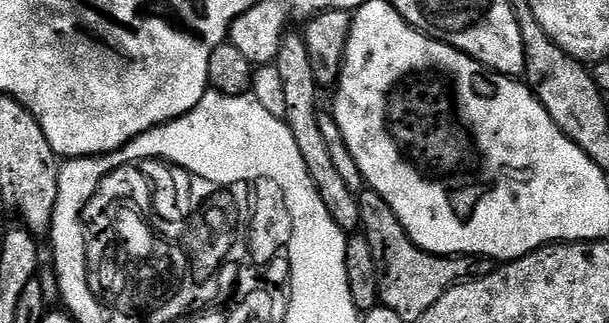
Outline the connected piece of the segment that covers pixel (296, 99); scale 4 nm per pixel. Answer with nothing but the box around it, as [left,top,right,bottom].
[275,31,363,234]

